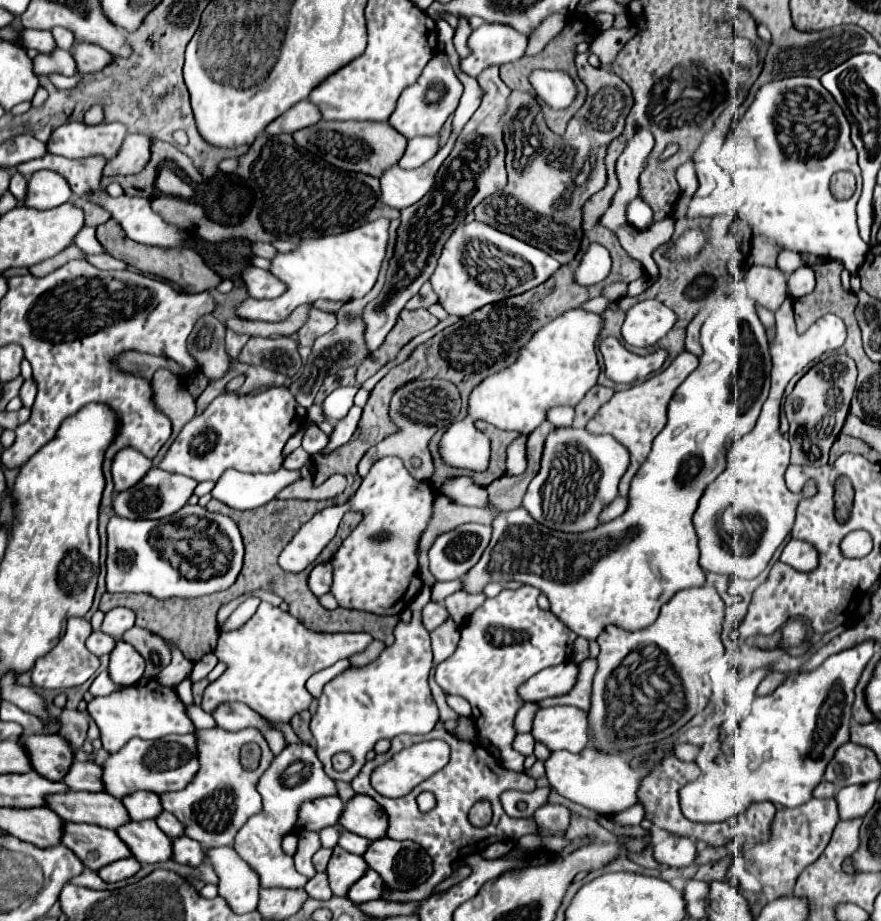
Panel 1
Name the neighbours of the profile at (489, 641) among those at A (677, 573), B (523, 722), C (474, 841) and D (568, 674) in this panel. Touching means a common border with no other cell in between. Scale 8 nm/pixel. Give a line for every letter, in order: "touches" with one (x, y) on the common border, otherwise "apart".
A: touches (564, 623)
B: touches (514, 718)
C: touches (509, 769)
D: touches (534, 674)

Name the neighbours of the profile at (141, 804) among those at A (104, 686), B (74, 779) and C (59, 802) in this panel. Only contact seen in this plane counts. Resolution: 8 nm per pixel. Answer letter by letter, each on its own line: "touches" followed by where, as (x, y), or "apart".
A: apart
B: apart
C: touches (126, 809)

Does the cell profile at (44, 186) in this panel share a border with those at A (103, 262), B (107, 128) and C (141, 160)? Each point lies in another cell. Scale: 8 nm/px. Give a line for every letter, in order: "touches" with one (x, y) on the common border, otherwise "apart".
A: apart
B: apart
C: apart

